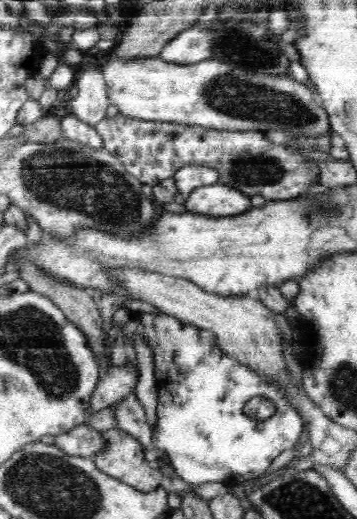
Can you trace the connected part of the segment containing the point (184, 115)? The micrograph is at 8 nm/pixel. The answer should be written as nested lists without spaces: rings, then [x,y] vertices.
[[[160,57],[134,58],[133,61],[120,58],[115,62],[107,62],[101,73],[105,76],[109,100],[121,110],[121,114],[134,119],[176,122],[203,128],[236,130],[253,128],[257,132],[275,130],[275,132],[291,132],[301,139],[323,136],[330,129],[326,110],[313,98],[314,88],[296,82],[290,76],[269,76],[246,71],[213,58],[183,65],[169,63]]]

